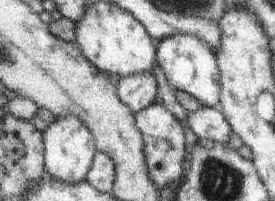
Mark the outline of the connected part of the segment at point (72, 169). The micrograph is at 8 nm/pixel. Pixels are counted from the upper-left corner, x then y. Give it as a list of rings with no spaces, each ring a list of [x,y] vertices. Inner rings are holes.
[[[74,115],[58,117],[43,132],[45,172],[63,183],[83,181],[92,164],[97,148],[90,129]]]

